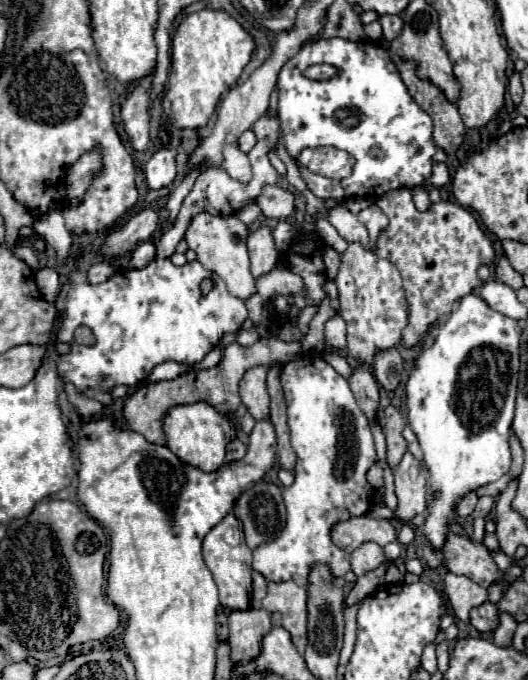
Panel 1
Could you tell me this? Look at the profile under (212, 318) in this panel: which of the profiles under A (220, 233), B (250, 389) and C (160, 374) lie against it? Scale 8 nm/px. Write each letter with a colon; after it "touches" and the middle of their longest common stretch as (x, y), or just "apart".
A: touches (221, 278)
B: apart
C: touches (166, 361)

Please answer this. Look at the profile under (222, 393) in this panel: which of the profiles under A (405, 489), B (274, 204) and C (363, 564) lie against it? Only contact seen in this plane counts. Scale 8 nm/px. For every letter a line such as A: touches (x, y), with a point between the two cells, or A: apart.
A: apart
B: apart
C: apart

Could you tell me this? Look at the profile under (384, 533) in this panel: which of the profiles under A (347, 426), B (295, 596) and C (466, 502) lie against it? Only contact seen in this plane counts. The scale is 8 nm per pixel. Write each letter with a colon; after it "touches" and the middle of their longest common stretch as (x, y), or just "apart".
A: touches (336, 523)
B: apart
C: apart

